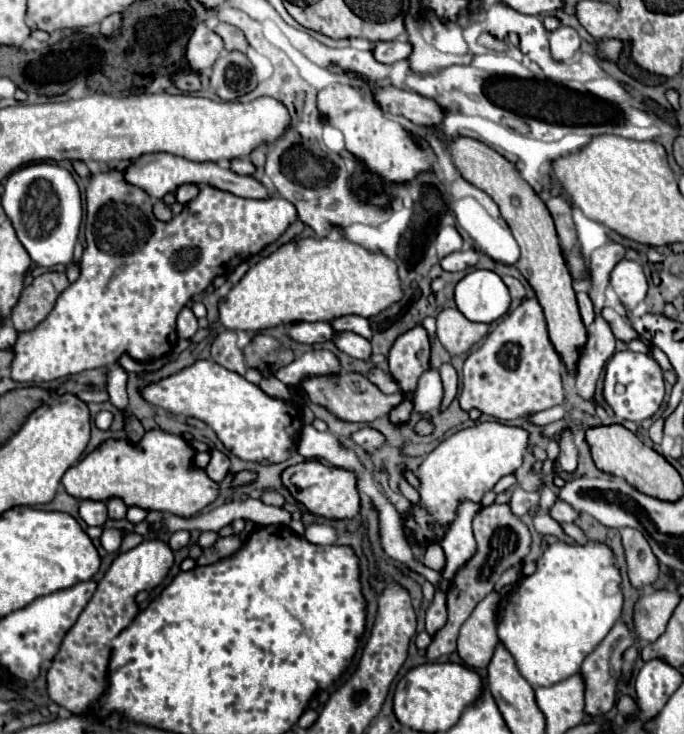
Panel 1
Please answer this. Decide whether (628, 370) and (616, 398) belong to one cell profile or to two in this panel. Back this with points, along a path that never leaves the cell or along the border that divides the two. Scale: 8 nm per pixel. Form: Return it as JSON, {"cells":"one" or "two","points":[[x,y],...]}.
{"cells":"one","points":[[610,371],[611,398]]}

